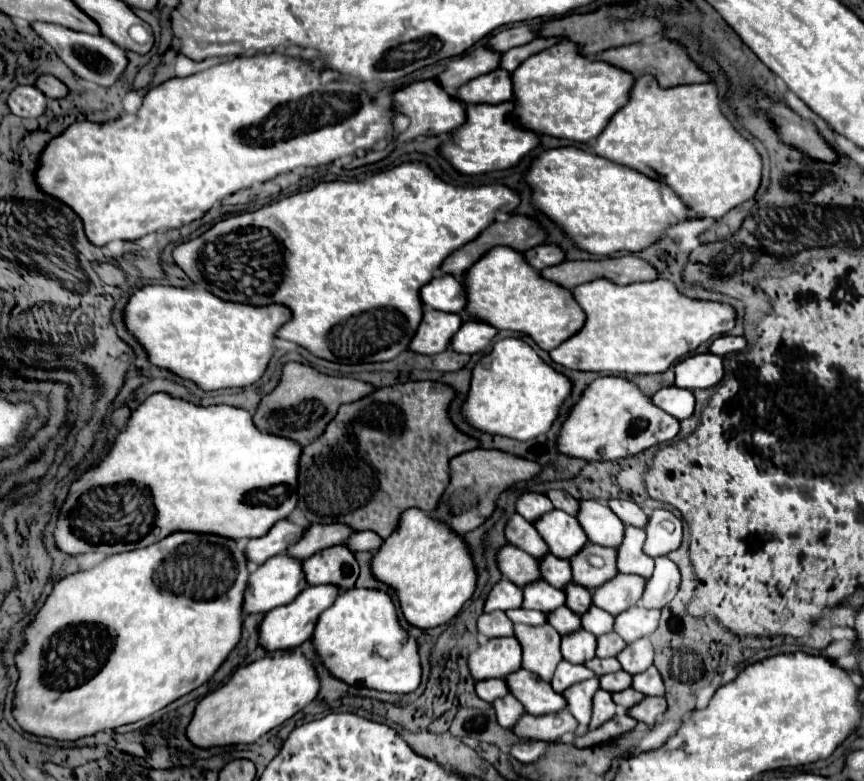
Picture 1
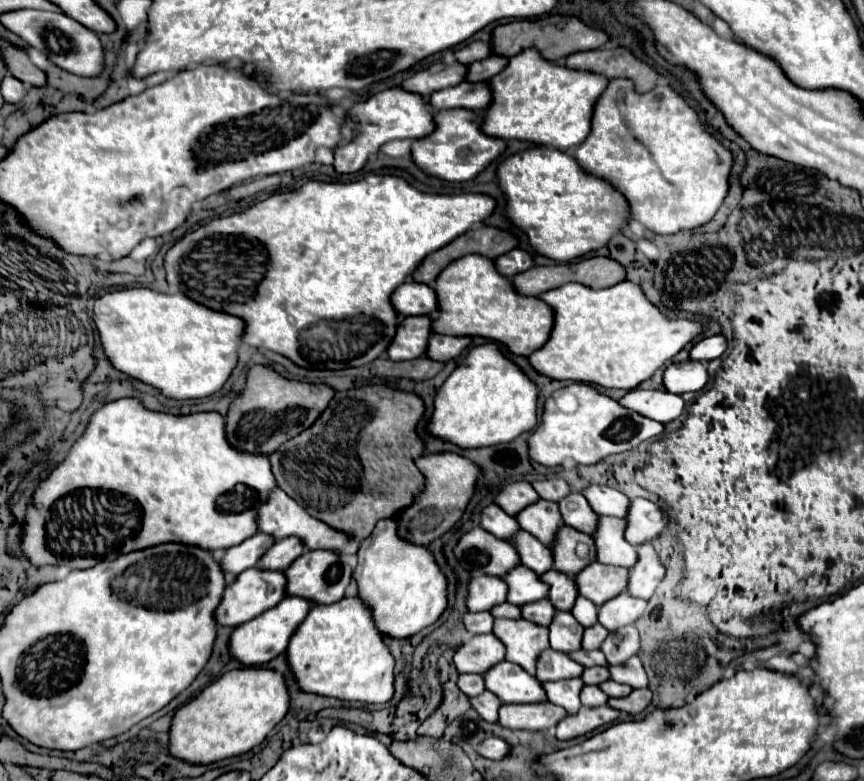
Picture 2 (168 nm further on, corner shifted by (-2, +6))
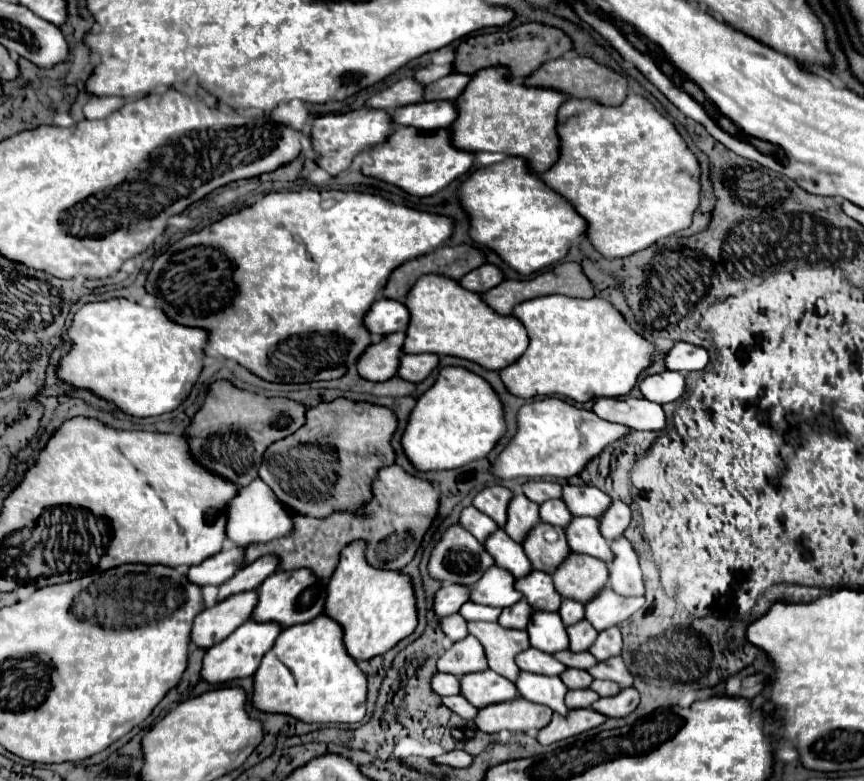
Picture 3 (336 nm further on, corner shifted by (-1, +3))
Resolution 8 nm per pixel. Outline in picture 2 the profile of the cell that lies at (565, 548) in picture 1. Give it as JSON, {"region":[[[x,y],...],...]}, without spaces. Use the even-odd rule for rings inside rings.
{"region":[[[538,500],[536,504],[526,506],[516,516],[516,520],[520,522],[522,530],[536,536],[548,548],[552,548],[552,542],[556,542],[556,530],[560,530],[562,526],[560,508],[556,506],[556,502],[548,500]]]}

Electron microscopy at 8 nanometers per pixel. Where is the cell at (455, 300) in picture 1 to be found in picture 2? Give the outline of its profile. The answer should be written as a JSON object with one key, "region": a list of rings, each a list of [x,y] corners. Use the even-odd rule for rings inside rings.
{"region":[[[408,280],[396,288],[396,292],[392,294],[392,304],[396,306],[396,312],[400,312],[402,316],[440,314],[440,302],[436,290],[428,284],[414,280]]]}

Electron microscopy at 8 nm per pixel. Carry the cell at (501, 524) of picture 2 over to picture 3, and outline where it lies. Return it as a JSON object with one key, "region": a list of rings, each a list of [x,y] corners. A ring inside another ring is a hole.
{"region":[[[465,507],[461,511],[461,517],[459,517],[459,525],[463,525],[463,529],[467,529],[477,541],[485,541],[493,531],[497,531],[497,523],[491,521],[491,517],[487,517],[485,513],[479,513],[477,509],[473,507]]]}

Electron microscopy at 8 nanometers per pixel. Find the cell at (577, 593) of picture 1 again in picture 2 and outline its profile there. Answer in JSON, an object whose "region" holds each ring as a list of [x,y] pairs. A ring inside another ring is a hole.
{"region":[[[548,570],[548,574],[542,576],[546,584],[550,584],[550,602],[556,606],[556,610],[572,610],[576,598],[580,596],[576,590],[574,578],[560,574],[558,570]]]}

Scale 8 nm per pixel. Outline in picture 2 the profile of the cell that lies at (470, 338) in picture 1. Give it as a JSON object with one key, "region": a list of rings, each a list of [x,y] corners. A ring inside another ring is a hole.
{"region":[[[432,334],[428,342],[428,356],[440,362],[448,362],[464,352],[468,344],[472,342],[470,336],[444,336],[444,334]]]}

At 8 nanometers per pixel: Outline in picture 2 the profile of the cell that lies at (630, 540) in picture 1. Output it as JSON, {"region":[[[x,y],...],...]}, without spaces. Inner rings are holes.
{"region":[[[610,516],[600,518],[598,530],[592,536],[598,550],[598,562],[610,566],[624,566],[624,568],[636,564],[638,558],[636,546],[632,546],[624,538],[624,526],[628,526],[624,518],[610,518]]]}

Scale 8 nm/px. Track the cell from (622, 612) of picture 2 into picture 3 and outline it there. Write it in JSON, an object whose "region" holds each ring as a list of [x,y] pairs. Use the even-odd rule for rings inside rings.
{"region":[[[603,587],[591,601],[585,603],[585,619],[597,631],[603,631],[631,617],[643,603],[643,597],[623,597],[613,589]]]}

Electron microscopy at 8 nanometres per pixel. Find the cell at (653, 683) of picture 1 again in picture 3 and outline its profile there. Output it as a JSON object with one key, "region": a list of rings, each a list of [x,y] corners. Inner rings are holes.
{"region":[[[611,657],[607,661],[601,661],[595,667],[591,667],[589,673],[593,679],[609,679],[609,681],[615,681],[623,687],[633,685],[633,675],[627,671],[621,657]]]}

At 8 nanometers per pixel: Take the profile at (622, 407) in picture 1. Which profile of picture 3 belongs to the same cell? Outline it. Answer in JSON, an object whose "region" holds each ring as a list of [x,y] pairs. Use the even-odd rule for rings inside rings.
{"region":[[[547,397],[527,403],[517,413],[517,431],[505,449],[491,463],[491,475],[499,479],[515,477],[573,477],[609,443],[629,433],[627,427],[599,419],[593,411],[577,409],[563,399]]]}

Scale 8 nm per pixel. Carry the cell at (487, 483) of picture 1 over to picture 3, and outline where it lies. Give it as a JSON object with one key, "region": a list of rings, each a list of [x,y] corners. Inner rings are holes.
{"region":[[[389,465],[377,473],[371,483],[371,493],[373,499],[363,505],[363,509],[351,513],[331,513],[331,517],[315,519],[289,511],[295,521],[295,529],[287,537],[279,537],[279,541],[269,541],[267,545],[247,545],[247,563],[253,563],[261,555],[275,553],[275,557],[279,557],[279,571],[311,569],[315,571],[315,577],[329,579],[339,561],[339,551],[347,547],[347,543],[363,539],[369,565],[387,571],[403,569],[413,559],[423,533],[429,529],[437,513],[439,489],[423,479],[407,475],[399,465]]]}

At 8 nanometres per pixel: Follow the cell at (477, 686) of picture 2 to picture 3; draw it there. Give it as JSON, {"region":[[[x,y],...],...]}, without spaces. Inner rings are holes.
{"region":[[[435,673],[431,677],[431,689],[435,689],[437,695],[457,695],[459,693],[459,679],[455,675],[443,675]]]}

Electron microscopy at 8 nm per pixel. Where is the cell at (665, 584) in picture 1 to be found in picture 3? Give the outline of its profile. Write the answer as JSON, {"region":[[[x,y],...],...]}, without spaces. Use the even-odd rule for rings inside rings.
{"region":[[[625,537],[611,541],[615,559],[609,565],[609,587],[619,595],[643,595],[643,575],[637,553]]]}

